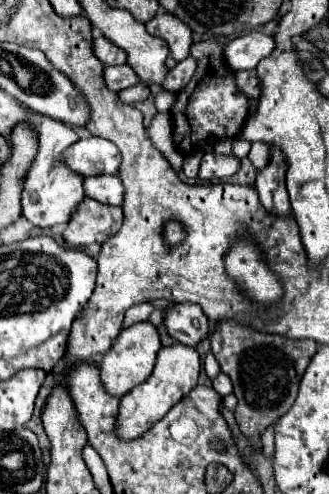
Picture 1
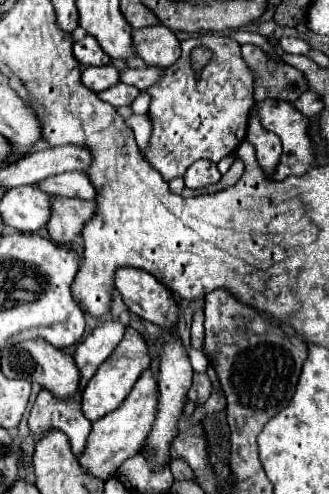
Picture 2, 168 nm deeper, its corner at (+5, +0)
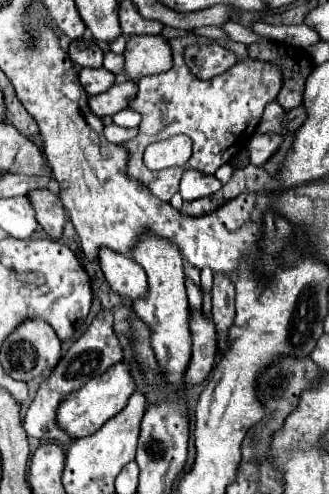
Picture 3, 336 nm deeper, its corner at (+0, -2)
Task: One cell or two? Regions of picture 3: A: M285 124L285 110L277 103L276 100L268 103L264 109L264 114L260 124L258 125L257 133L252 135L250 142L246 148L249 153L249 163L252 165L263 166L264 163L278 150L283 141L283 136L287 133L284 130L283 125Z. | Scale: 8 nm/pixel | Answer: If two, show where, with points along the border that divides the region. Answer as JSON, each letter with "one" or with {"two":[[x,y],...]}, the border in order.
{"A":{"two":[[257,132],[278,132],[282,136]]}}

